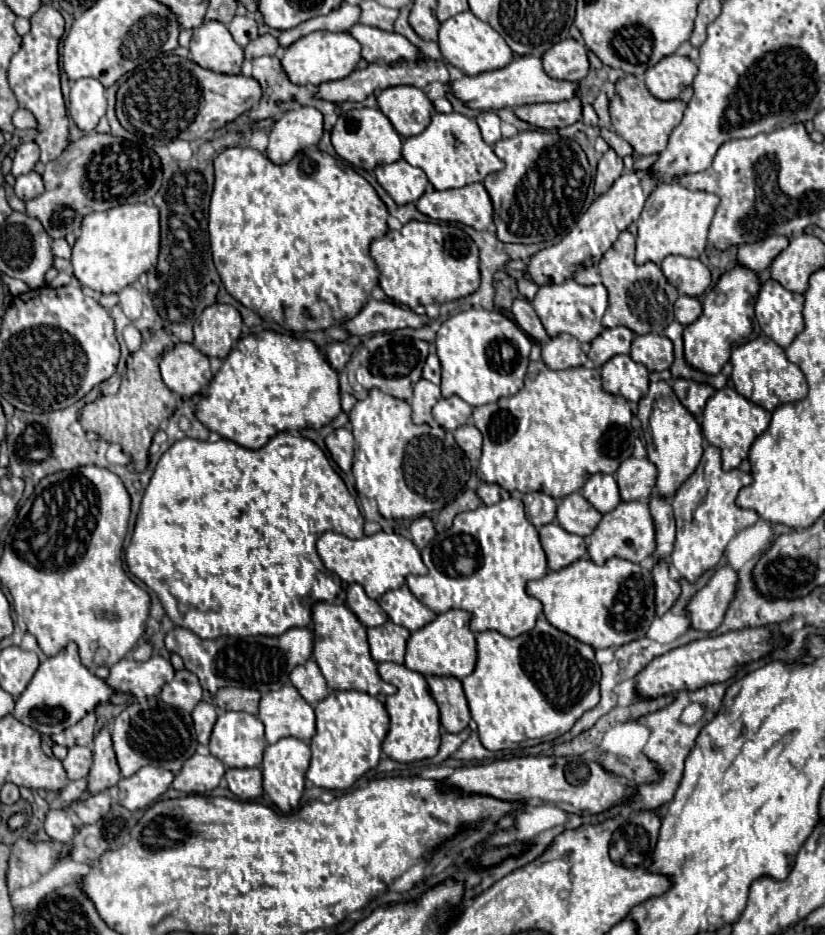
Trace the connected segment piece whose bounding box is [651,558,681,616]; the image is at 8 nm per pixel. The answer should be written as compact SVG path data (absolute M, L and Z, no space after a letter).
M657 560L653 566L653 578L655 578L655 604L657 604L657 616L665 614L667 610L673 608L681 594L681 586L677 580L669 576L669 564L667 560Z

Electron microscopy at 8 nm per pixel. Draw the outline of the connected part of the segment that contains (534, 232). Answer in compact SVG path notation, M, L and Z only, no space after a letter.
M531 130L499 140L493 150L505 162L505 168L489 174L483 186L493 200L497 238L501 242L533 244L551 242L567 234L583 212L591 184L591 166L581 146L555 132Z

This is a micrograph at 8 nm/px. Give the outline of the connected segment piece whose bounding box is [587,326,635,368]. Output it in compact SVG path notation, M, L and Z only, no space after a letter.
M625 326L607 328L591 342L591 350L587 356L593 360L595 368L601 368L609 358L617 354L629 354L633 338L635 334Z

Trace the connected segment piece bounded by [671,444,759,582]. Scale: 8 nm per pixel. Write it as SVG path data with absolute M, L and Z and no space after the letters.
M707 446L697 470L683 482L673 496L673 516L677 522L677 540L671 554L671 564L683 578L695 582L705 570L717 566L729 540L743 528L753 526L759 516L753 510L741 510L735 506L735 498L743 486L753 482L751 474L735 468L725 472L721 466L719 448Z

